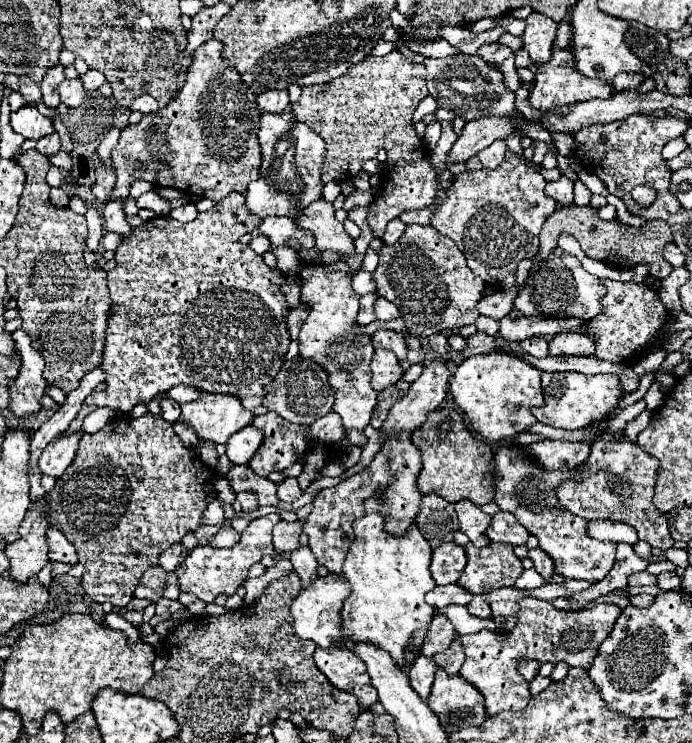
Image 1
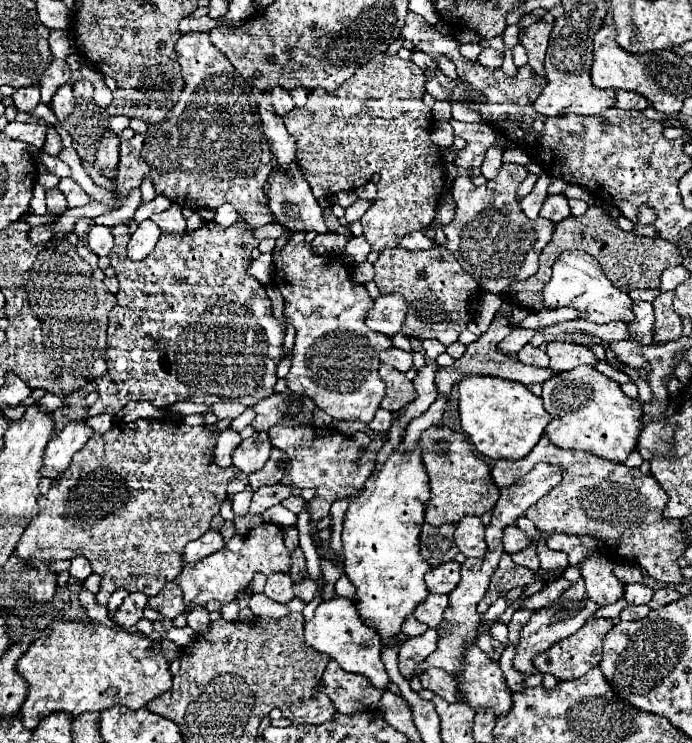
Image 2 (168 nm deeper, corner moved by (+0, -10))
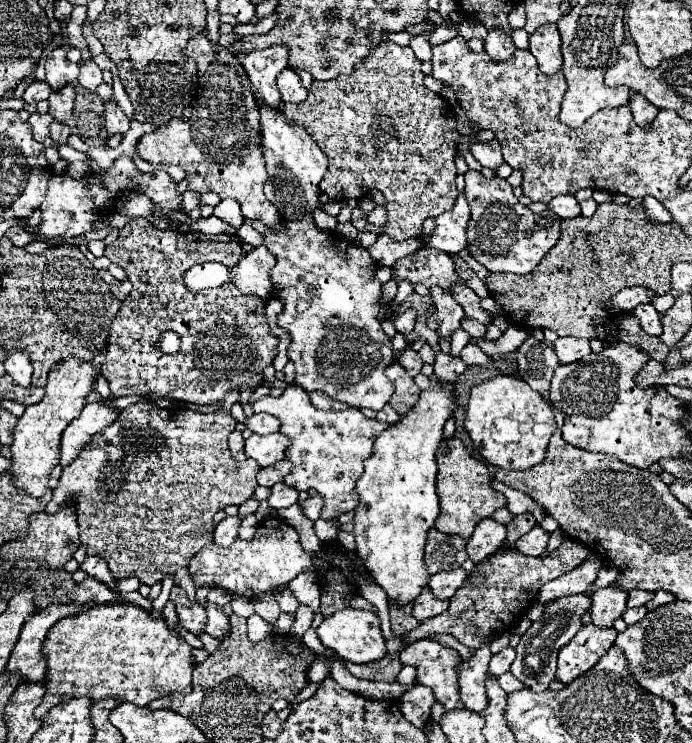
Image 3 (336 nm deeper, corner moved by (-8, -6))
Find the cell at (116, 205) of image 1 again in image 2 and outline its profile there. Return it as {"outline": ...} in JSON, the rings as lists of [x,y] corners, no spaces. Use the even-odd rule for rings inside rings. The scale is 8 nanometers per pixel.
{"outline":[[[91,226],[89,234],[87,234],[87,246],[91,248],[91,252],[95,252],[97,256],[107,256],[113,248],[113,236],[111,236],[111,228],[109,226]]]}

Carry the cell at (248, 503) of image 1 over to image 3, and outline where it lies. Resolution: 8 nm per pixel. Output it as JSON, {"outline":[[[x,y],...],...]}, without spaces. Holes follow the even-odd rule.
{"outline":[[[279,482],[279,484],[275,484],[275,486],[271,488],[271,496],[269,496],[267,502],[269,502],[271,508],[277,508],[277,510],[279,510],[279,508],[293,506],[293,504],[297,502],[297,498],[299,498],[299,492],[297,492],[295,488]]]}

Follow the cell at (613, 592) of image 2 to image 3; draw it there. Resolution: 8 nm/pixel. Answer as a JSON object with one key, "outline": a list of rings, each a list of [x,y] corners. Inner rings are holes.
{"outline":[[[605,586],[599,588],[591,594],[591,618],[595,626],[607,628],[613,624],[615,618],[619,618],[623,614],[623,610],[627,608],[627,592],[623,588],[615,588],[615,586]]]}

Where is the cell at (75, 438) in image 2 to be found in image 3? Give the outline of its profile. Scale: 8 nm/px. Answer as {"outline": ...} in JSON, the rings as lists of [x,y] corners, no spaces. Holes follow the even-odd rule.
{"outline":[[[101,402],[85,404],[81,414],[75,420],[71,420],[71,424],[63,432],[59,464],[61,466],[71,464],[79,456],[79,452],[89,444],[93,434],[113,424],[115,418],[117,418],[117,410],[109,408],[107,404],[101,404]]]}

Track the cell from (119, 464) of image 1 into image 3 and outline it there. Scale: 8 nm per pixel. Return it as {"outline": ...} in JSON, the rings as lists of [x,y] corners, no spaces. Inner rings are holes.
{"outline":[[[133,404],[129,406],[127,410],[123,410],[119,414],[119,420],[115,420],[115,424],[103,428],[103,432],[97,432],[93,438],[91,438],[91,444],[87,444],[87,448],[75,458],[75,462],[71,462],[67,468],[63,468],[63,474],[61,474],[61,480],[59,480],[59,486],[53,490],[53,498],[51,502],[47,504],[45,512],[51,516],[55,514],[61,506],[69,506],[73,504],[75,512],[77,512],[77,524],[79,524],[79,539],[81,544],[85,544],[87,548],[87,554],[97,554],[97,556],[103,556],[103,560],[107,562],[111,574],[115,578],[129,578],[129,576],[135,576],[141,584],[147,584],[147,586],[153,586],[157,582],[161,582],[165,576],[171,576],[175,580],[175,584],[179,584],[181,588],[185,588],[187,596],[191,600],[195,600],[195,584],[189,576],[189,560],[193,554],[197,554],[203,546],[211,544],[213,542],[213,516],[219,512],[219,510],[225,510],[229,504],[235,504],[235,506],[241,506],[251,494],[253,490],[257,488],[257,472],[259,472],[259,464],[255,460],[245,460],[245,462],[239,462],[231,456],[229,448],[227,448],[227,438],[229,434],[235,430],[237,426],[237,420],[229,414],[229,412],[221,412],[221,410],[215,410],[211,414],[199,414],[199,412],[191,412],[191,410],[185,410],[185,408],[159,408],[157,404]]]}

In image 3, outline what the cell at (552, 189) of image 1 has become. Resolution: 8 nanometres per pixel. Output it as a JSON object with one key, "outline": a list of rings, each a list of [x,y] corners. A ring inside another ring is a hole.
{"outline":[[[555,196],[549,204],[547,204],[549,210],[553,210],[559,218],[567,220],[567,218],[575,218],[581,214],[581,208],[579,208],[579,202],[575,200],[575,196]]]}

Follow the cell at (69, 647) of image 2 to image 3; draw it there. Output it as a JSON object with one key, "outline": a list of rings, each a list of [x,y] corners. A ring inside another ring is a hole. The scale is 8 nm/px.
{"outline":[[[115,602],[89,608],[85,614],[59,620],[43,642],[47,660],[45,696],[35,708],[35,718],[43,720],[47,712],[73,698],[91,698],[93,702],[115,698],[147,706],[149,702],[173,692],[191,692],[191,646],[179,638],[175,628],[167,628],[163,618],[153,618],[135,604]]]}

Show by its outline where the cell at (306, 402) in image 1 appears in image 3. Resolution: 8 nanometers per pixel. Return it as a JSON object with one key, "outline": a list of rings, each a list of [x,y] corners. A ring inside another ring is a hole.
{"outline":[[[253,414],[251,418],[245,420],[245,424],[255,434],[279,432],[279,420],[275,420],[275,416],[271,416],[271,414]]]}

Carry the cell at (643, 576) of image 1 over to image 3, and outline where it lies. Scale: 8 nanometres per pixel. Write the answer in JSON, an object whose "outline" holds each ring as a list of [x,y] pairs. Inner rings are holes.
{"outline":[[[635,588],[635,590],[629,592],[627,606],[629,606],[629,608],[631,608],[631,606],[643,606],[643,604],[647,604],[651,598],[653,598],[653,592],[647,592],[647,590],[639,590],[639,588]]]}

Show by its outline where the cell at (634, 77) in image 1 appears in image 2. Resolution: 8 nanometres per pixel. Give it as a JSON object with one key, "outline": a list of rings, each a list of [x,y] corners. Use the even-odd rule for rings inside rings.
{"outline":[[[619,90],[617,92],[617,108],[621,110],[645,110],[649,106],[649,102],[639,96],[637,92],[627,92],[627,90]]]}

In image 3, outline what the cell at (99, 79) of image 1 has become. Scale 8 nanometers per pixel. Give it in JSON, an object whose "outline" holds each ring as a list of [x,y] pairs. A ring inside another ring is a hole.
{"outline":[[[85,50],[83,52],[83,58],[81,58],[81,74],[79,74],[79,84],[89,90],[89,92],[95,92],[97,86],[103,82],[101,78],[101,68],[89,60],[89,52]]]}

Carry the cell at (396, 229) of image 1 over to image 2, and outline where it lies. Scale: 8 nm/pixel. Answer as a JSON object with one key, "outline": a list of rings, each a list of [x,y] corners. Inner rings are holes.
{"outline":[[[415,230],[411,234],[407,234],[399,246],[407,248],[407,250],[429,250],[429,248],[435,248],[435,240],[429,238],[423,230]]]}

